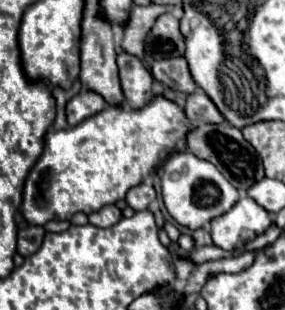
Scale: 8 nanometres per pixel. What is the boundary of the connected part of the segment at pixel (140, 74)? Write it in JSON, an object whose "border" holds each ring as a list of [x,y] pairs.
{"border":[[[118,53],[118,71],[124,97],[132,109],[146,105],[152,99],[152,73],[142,61],[130,53]]]}

